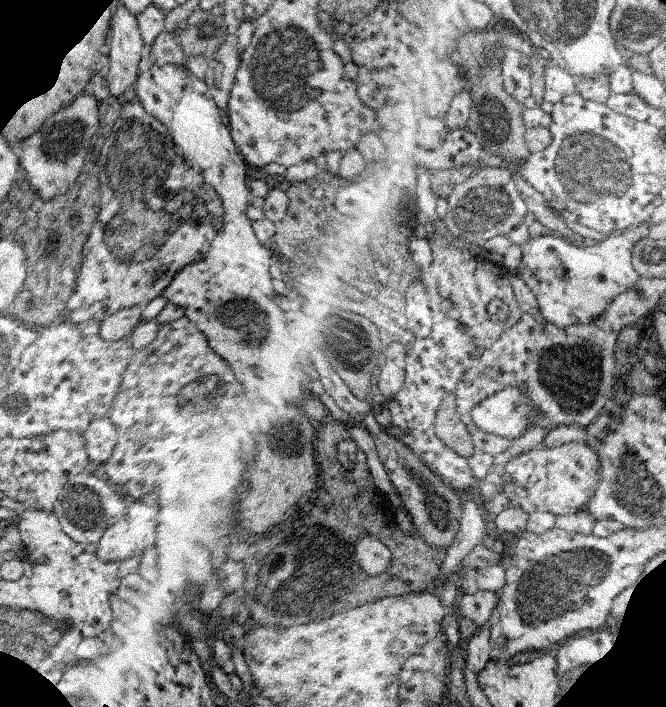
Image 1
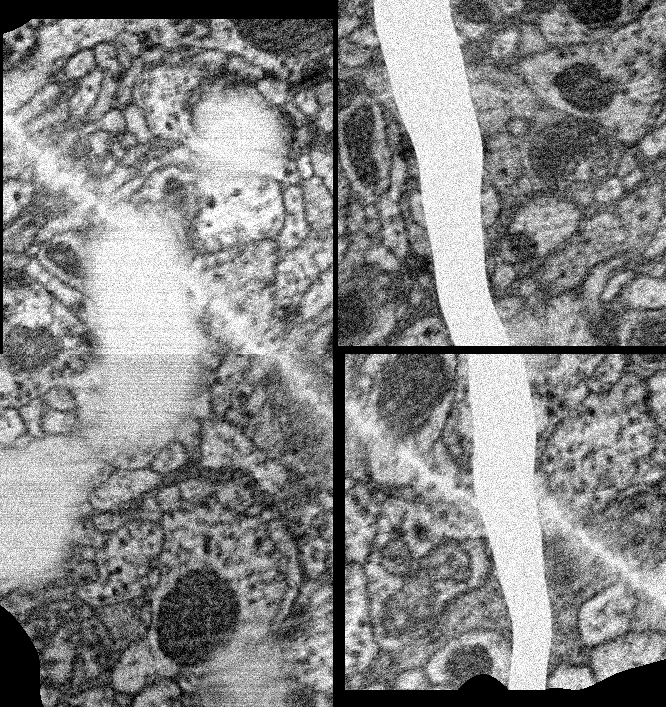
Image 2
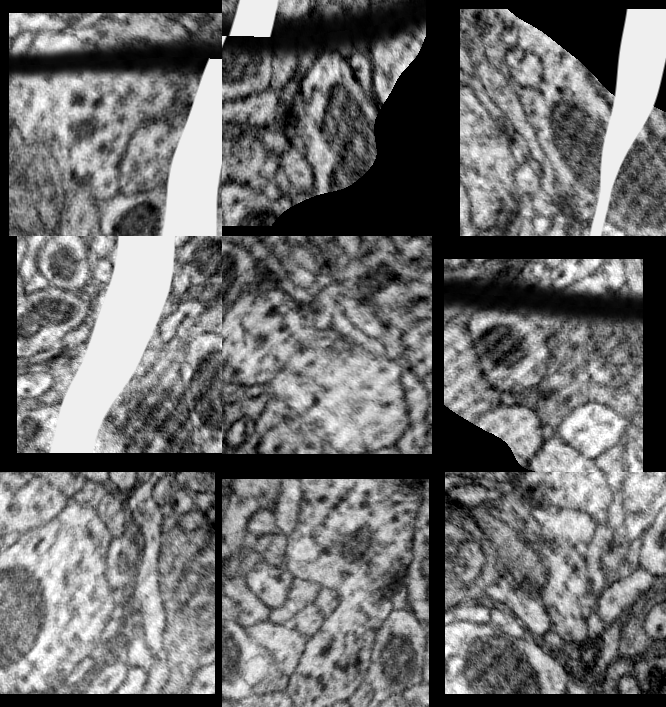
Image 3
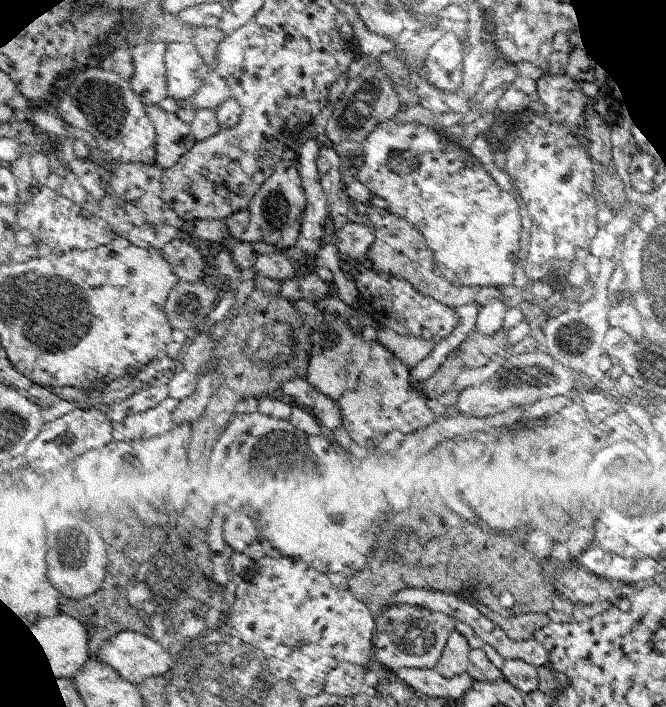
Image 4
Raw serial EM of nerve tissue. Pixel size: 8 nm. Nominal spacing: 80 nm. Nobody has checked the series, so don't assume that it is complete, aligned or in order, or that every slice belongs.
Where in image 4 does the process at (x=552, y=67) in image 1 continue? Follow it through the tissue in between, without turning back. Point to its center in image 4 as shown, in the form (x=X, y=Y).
(x=184, y=69)

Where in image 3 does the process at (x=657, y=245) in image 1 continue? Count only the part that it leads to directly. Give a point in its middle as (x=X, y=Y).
(x=227, y=273)

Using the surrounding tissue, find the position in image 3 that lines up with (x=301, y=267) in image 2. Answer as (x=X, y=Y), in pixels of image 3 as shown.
(x=574, y=488)

